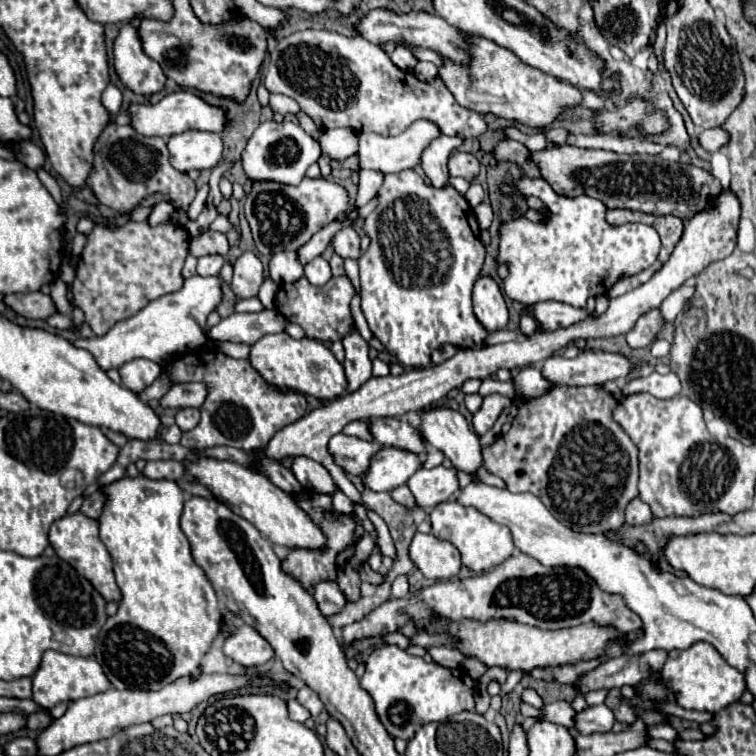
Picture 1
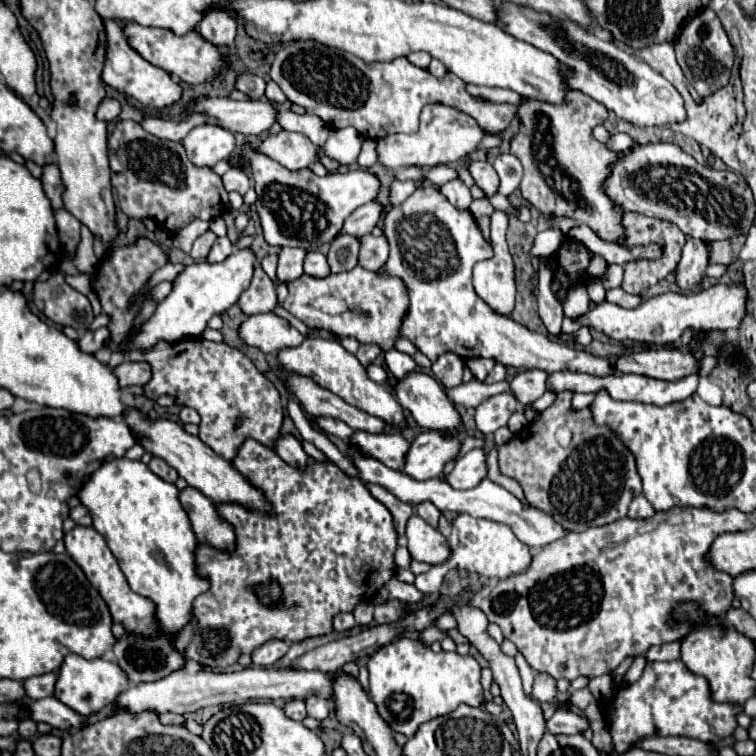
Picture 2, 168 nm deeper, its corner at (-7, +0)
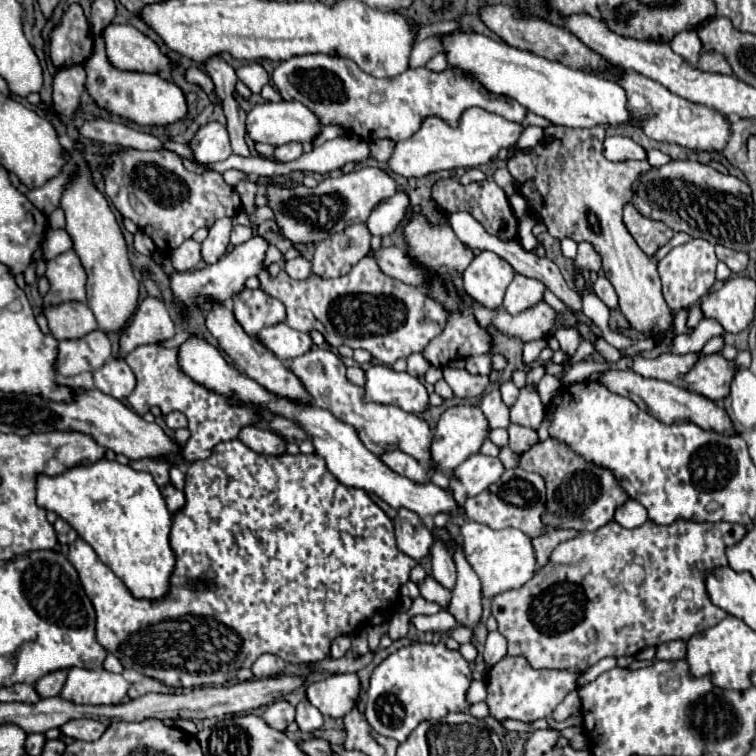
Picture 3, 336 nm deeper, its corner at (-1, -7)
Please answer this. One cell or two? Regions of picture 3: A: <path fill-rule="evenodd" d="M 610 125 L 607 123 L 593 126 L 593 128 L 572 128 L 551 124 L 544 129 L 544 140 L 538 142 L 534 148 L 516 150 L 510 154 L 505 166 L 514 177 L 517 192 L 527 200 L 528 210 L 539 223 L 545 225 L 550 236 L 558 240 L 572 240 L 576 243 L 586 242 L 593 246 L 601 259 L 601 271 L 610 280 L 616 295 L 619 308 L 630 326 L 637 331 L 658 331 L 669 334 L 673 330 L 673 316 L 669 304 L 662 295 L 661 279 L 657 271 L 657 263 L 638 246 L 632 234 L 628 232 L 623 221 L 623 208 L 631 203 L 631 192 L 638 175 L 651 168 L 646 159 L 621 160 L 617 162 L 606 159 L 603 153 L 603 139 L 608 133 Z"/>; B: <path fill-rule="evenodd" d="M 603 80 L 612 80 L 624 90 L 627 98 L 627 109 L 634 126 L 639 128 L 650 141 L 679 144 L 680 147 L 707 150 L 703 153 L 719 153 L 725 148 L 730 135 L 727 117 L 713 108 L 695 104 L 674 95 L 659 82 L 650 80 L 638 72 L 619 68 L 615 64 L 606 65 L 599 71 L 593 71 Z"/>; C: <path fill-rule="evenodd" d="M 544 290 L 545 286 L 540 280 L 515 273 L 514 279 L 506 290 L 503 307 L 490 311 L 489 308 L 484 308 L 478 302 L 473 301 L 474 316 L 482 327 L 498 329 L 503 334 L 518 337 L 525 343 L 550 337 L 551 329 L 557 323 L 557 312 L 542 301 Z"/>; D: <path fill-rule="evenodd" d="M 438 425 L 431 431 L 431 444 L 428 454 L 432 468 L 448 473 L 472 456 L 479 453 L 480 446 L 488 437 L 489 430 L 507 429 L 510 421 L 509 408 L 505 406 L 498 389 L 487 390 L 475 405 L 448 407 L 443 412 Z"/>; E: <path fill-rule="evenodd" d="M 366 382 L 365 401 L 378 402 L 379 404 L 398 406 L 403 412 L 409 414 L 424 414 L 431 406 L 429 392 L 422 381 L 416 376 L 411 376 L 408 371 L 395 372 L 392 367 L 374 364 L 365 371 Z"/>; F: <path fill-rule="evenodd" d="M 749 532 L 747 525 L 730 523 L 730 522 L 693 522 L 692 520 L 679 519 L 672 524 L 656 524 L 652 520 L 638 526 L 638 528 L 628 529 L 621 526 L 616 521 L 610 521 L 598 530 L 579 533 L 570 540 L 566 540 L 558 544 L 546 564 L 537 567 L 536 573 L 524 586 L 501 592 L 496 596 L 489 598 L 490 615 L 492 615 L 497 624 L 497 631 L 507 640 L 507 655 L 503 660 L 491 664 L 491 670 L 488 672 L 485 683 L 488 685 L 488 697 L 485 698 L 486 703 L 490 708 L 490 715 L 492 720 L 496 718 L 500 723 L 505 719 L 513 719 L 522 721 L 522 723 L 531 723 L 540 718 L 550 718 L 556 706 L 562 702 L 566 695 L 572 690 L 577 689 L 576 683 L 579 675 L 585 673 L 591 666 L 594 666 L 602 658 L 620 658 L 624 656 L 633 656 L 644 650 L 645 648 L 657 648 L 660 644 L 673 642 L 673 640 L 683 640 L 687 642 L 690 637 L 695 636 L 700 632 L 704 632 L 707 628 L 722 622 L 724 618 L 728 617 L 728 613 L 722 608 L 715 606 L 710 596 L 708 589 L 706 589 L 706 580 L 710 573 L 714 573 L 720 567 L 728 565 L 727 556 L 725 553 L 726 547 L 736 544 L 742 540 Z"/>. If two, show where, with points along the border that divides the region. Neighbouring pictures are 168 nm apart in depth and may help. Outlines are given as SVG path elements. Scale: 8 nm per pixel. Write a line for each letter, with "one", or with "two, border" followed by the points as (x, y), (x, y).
A: one
B: one
C: two, border (541, 301), (516, 315), (512, 315), (502, 308)
D: two, border (477, 403), (483, 416), (489, 429)
E: one
F: two, border (507, 655), (519, 655), (535, 669), (561, 669), (574, 671), (579, 674)

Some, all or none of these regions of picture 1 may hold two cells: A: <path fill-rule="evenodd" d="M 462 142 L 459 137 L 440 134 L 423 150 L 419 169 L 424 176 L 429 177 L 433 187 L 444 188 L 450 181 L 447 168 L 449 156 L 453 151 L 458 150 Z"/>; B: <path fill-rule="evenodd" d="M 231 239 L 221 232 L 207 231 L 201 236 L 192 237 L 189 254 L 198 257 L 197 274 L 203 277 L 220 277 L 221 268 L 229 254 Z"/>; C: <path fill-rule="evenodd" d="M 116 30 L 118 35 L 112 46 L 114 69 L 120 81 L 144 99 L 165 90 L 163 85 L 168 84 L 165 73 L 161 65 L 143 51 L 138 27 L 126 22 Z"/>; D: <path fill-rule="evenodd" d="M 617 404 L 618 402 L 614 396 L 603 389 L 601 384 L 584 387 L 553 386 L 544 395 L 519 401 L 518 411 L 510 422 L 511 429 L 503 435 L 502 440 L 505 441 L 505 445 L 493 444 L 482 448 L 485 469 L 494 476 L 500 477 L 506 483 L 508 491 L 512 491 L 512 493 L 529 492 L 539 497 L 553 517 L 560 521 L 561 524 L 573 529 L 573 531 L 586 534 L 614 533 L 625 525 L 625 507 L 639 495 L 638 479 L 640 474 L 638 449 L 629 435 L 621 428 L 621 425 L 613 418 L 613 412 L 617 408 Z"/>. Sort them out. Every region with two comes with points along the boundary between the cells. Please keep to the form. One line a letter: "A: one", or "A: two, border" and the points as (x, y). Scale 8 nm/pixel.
A: one
B: two, border (198, 257), (206, 254), (220, 254), (224, 258)
C: one
D: one

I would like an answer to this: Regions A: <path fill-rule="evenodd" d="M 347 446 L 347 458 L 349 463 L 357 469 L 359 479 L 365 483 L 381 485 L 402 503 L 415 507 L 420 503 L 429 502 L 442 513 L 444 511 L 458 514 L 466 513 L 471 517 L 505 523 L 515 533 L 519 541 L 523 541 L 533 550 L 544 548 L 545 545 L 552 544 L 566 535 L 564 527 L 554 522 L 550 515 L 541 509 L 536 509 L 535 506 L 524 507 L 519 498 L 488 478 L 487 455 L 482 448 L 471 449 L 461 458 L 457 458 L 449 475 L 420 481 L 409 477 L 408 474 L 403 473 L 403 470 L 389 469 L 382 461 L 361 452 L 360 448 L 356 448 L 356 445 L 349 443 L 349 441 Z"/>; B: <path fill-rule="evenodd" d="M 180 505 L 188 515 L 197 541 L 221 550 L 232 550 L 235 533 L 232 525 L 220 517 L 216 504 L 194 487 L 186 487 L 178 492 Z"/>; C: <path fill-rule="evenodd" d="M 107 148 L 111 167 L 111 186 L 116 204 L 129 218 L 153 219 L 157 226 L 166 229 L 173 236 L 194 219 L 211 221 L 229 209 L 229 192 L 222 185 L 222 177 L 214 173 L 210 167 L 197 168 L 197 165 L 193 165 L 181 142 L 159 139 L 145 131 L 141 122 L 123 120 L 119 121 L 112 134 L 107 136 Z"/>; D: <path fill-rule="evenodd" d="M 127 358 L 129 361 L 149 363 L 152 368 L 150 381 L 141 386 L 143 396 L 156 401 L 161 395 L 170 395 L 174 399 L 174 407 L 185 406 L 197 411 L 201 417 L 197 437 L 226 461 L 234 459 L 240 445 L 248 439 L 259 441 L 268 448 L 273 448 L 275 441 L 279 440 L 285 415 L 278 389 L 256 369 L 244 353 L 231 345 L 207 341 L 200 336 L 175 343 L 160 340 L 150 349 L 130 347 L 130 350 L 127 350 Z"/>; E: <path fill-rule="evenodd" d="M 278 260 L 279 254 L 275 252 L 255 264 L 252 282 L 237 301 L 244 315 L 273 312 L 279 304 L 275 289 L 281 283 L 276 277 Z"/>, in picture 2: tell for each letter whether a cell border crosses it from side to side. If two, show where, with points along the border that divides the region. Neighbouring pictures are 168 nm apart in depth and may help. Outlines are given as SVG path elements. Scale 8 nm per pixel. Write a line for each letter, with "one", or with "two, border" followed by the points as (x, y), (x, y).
A: two, border (445, 476), (444, 478), (454, 488), (460, 489), (470, 488), (484, 478), (487, 478)
B: one
C: one
D: one
E: two, border (258, 263), (265, 274), (275, 285)

